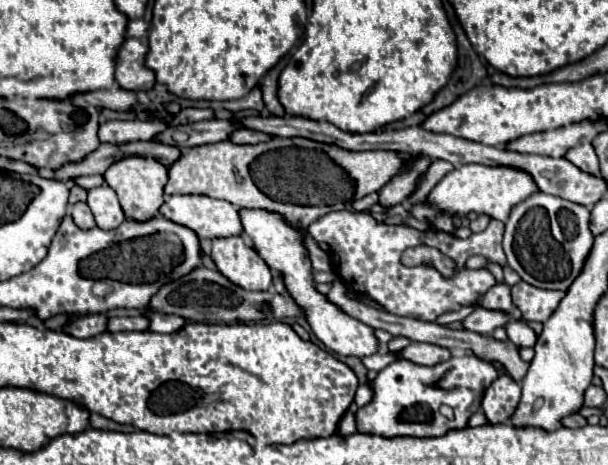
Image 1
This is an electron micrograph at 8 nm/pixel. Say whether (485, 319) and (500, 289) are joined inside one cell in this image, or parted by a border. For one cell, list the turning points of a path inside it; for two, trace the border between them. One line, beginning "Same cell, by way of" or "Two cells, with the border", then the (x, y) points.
Two cells, with the border (481, 305), (482, 308), (486, 308), (486, 310), (505, 312), (506, 314), (510, 315)

